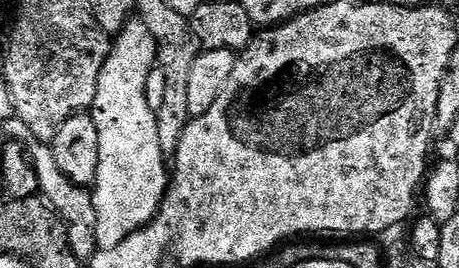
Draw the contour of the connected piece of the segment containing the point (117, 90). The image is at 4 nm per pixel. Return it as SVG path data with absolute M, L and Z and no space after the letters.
M135 17L125 25L121 33L116 34L110 46L109 58L100 72L99 87L96 89L95 103L91 110L99 134L99 168L91 192L95 215L98 216L96 241L100 252L119 247L131 234L152 222L168 189L167 157L159 141L156 110L151 107L147 95L149 81L157 64L155 39L152 38L151 31L143 26L140 18Z

